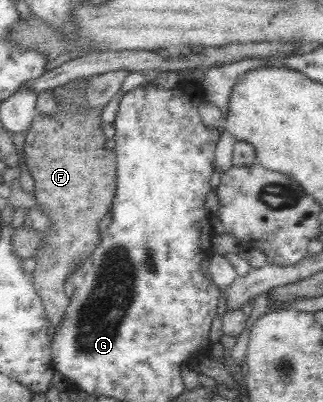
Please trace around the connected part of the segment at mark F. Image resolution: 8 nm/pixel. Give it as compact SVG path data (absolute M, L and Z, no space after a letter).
M116 69L92 76L86 85L88 115L73 115L63 107L58 108L54 117L39 114L23 142L27 170L35 181L38 209L52 223L52 229L43 233L44 245L35 255L37 265L31 278L43 301L48 325L55 329L65 316L70 301L64 291L64 281L99 244L98 225L114 199L117 164L115 153L104 147L106 138L100 129L101 114L131 73L128 69Z

